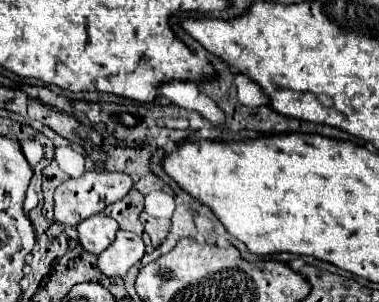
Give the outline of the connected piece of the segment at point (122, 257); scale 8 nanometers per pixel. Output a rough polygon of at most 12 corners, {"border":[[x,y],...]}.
{"border":[[119,230],[97,258],[105,276],[125,276],[145,254],[143,240]]}

